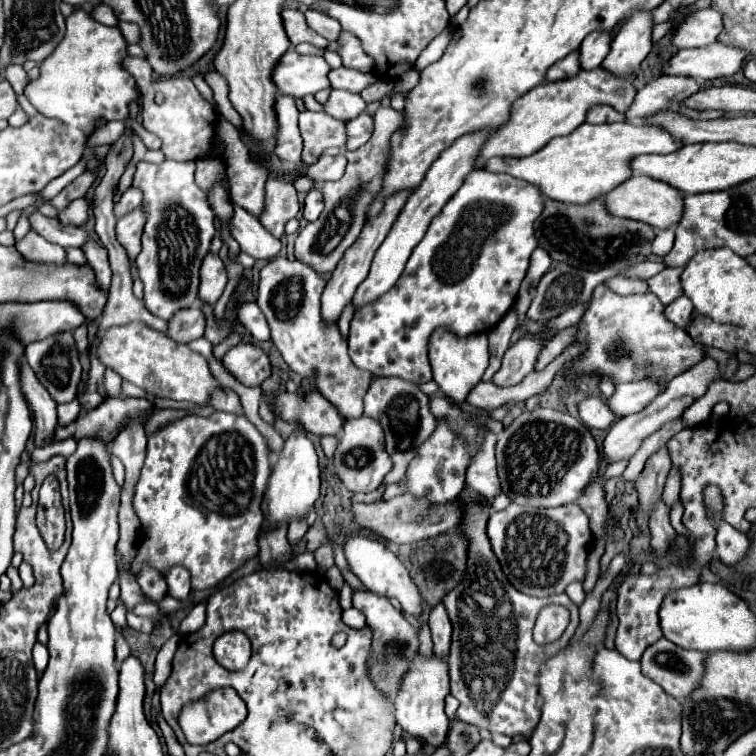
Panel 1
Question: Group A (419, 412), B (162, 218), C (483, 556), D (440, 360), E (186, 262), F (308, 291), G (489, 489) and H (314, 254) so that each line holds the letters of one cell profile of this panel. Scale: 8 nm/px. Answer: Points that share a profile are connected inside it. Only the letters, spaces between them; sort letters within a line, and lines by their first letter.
A
B E
C
D
F
G
H

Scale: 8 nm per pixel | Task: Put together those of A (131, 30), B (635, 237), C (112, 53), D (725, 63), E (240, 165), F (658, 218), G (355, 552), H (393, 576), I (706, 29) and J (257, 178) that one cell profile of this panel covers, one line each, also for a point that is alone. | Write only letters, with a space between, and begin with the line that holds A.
A
B
C
D
E J
F
G H
I

